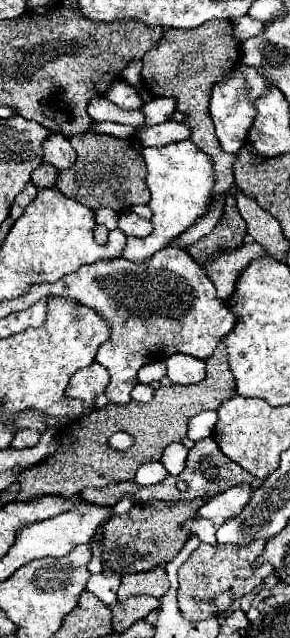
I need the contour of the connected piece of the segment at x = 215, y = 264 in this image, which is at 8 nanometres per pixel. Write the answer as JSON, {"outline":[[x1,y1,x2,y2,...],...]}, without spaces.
{"outline":[[257,242,251,244,243,244,235,250,225,250,221,254,217,254,215,258,211,258,203,268,209,276,209,280,213,282,213,286,217,288,217,296,221,300,227,300,233,294,233,286,237,282,239,272,257,256,267,254,265,248,261,248]]}

